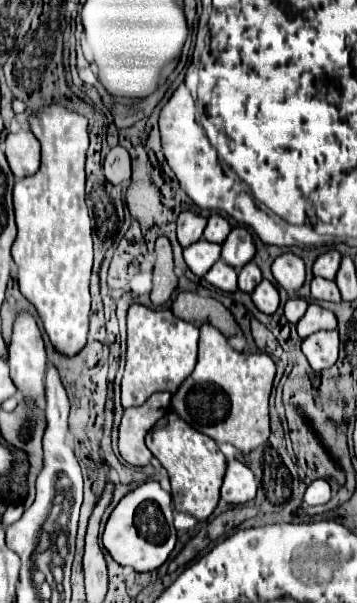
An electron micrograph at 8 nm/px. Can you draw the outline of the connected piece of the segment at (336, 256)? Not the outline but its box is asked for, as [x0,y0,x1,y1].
[313,250,341,280]

